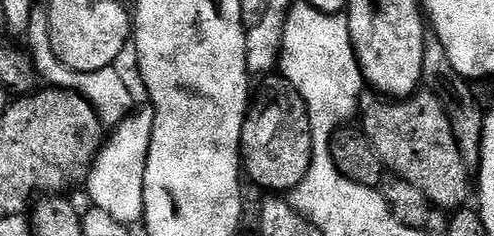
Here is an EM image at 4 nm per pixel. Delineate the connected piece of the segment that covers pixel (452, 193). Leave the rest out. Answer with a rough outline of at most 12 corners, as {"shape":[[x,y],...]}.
{"shape":[[429,90],[362,101],[361,131],[436,209],[473,176]]}

